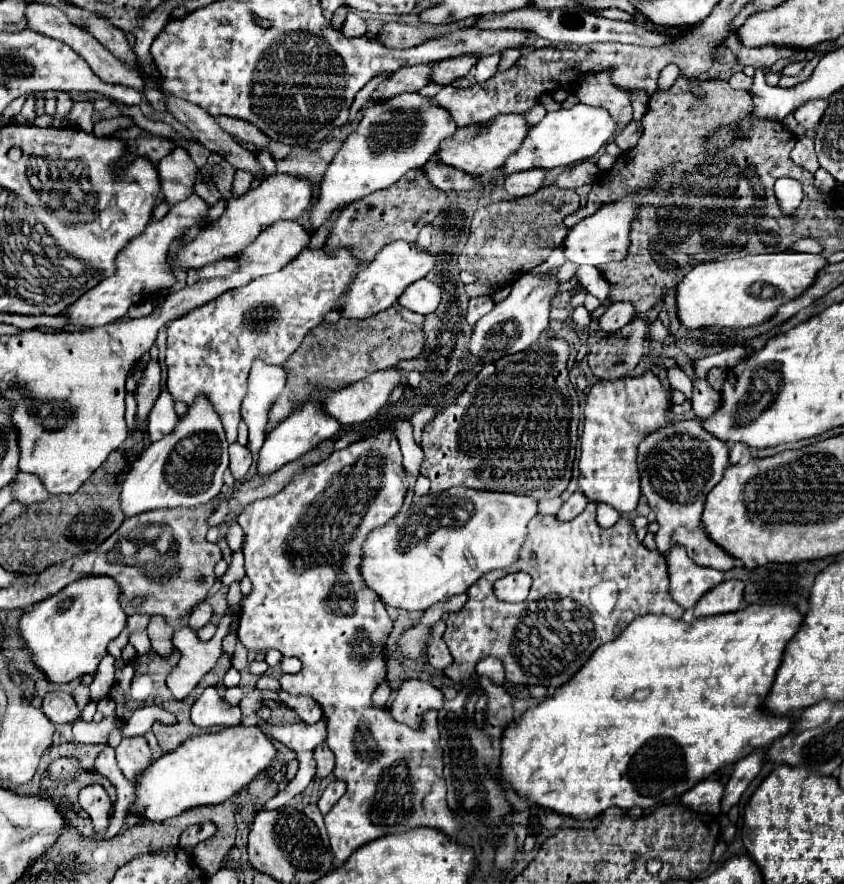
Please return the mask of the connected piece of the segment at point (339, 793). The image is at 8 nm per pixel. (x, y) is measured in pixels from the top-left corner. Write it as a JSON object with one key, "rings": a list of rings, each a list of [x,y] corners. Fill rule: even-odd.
{"rings":[[[339,779],[331,781],[331,783],[325,787],[325,791],[323,791],[321,799],[319,799],[319,809],[321,809],[321,813],[323,813],[323,815],[329,813],[329,809],[331,809],[343,795],[345,795],[345,781],[339,781]]]}

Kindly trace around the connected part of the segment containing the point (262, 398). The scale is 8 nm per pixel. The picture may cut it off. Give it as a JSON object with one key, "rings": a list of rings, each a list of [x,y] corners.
{"rings":[[[253,361],[249,373],[249,393],[241,405],[241,417],[249,427],[247,449],[251,455],[261,451],[265,439],[267,413],[273,401],[285,387],[285,371],[275,365],[265,365],[265,361]]]}

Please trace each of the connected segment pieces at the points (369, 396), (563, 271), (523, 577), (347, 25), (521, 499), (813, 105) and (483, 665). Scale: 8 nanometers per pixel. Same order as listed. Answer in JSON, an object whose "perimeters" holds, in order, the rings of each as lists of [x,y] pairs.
{"perimeters":[[[[399,369],[377,371],[365,377],[365,381],[357,381],[357,385],[327,393],[327,397],[321,401],[321,407],[341,425],[365,423],[387,403],[391,391],[401,385],[403,377],[405,371]]],[[[566,261],[561,267],[559,267],[555,273],[558,281],[564,283],[568,282],[575,275],[578,266],[570,261]]],[[[523,571],[506,575],[494,583],[494,594],[497,599],[505,602],[521,602],[529,589],[531,589],[531,577]]],[[[347,13],[347,19],[345,19],[345,23],[343,23],[343,27],[341,27],[341,33],[345,35],[345,37],[349,37],[349,39],[353,39],[353,37],[365,37],[365,21],[359,17],[359,15],[355,15],[355,13]]],[[[455,485],[441,495],[415,497],[409,511],[395,515],[381,529],[373,529],[361,547],[361,577],[381,601],[395,609],[425,611],[433,603],[465,593],[483,573],[509,567],[517,561],[519,549],[525,541],[527,523],[537,515],[537,501],[525,495],[495,493]]],[[[821,99],[821,101],[807,101],[793,115],[795,115],[795,119],[797,119],[799,125],[803,125],[807,131],[811,131],[811,129],[815,129],[819,125],[825,107],[827,107],[825,99]]],[[[485,657],[485,661],[479,661],[475,671],[479,675],[485,675],[489,677],[495,685],[503,685],[505,683],[505,669],[503,669],[503,663],[495,657]]]]}

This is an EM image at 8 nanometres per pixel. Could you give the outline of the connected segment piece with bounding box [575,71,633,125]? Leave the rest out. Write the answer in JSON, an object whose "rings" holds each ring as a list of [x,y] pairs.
{"rings":[[[607,71],[581,77],[575,95],[581,103],[609,109],[609,113],[613,113],[613,119],[617,119],[619,125],[629,125],[633,121],[633,107],[629,95],[611,85]]]}

